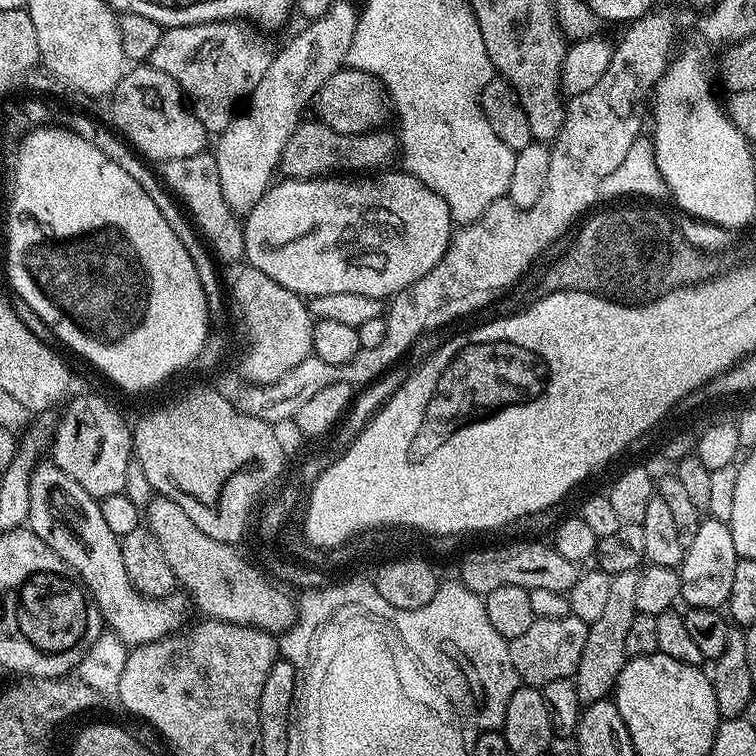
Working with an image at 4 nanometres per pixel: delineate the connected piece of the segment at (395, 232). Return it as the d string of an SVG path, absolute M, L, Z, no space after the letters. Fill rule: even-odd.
M392 170L373 175L373 180L368 174L359 178L329 174L310 180L284 178L279 181L281 184L273 183L254 210L243 217L244 260L301 298L318 294L370 294L370 298L383 301L409 288L438 266L452 241L454 225L450 206L433 188L418 182L406 170L388 171Z

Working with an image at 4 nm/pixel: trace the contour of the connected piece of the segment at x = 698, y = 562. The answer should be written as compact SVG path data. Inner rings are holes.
M711 518L701 519L694 542L686 545L684 557L678 569L680 573L680 600L688 608L723 609L728 603L734 586L734 570L737 562L734 550L734 534L727 523Z

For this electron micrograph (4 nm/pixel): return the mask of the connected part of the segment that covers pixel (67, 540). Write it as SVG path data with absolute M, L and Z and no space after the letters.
M37 463L32 472L27 527L38 534L38 538L58 554L58 558L67 562L84 585L91 603L98 606L105 625L118 634L124 644L149 644L185 627L184 619L188 616L188 608L190 610L188 596L169 594L163 598L142 598L130 582L126 566L122 566L120 541L114 530L106 526L97 497L86 494L70 474L54 463Z

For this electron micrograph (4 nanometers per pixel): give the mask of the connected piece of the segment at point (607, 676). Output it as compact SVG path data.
M627 572L612 577L606 607L599 616L598 622L588 626L586 647L582 650L582 658L578 658L578 670L574 679L581 705L587 706L603 700L615 689L618 674L630 659L626 650L626 634L629 633L637 614L634 602L637 594L638 575L636 572Z

